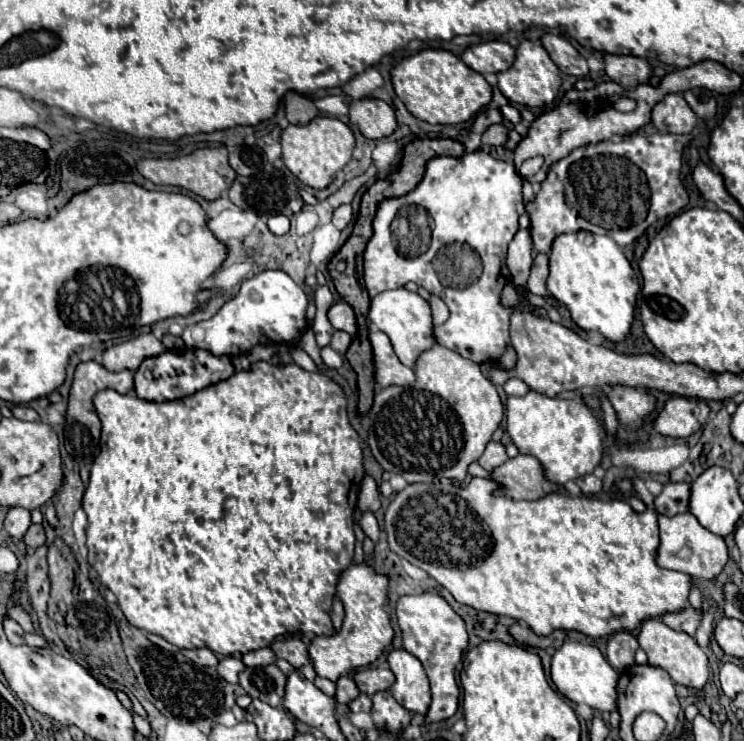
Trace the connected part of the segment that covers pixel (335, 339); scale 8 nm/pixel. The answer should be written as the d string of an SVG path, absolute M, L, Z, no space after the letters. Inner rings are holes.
M334 331L334 333L332 333L330 347L332 347L334 351L338 351L338 353L346 353L350 341L352 341L352 337L350 337L346 331Z

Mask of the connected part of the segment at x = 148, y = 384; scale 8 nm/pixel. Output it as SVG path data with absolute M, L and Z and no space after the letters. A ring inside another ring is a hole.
M186 349L184 353L164 351L156 357L148 357L142 361L138 371L134 373L134 391L140 399L146 401L172 401L188 397L208 385L214 385L222 379L228 379L234 373L234 367L228 357L216 357L210 351L202 349Z

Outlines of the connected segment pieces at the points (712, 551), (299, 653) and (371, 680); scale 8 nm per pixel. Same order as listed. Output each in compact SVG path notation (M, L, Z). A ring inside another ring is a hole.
M682 513L682 515L674 515L674 517L658 515L658 527L660 527L660 545L658 545L658 551L656 551L658 567L686 573L686 575L694 577L696 581L714 579L714 577L720 575L720 571L724 569L724 565L728 561L726 543L724 543L722 537L718 537L718 535L710 533L706 527L702 527L698 523L698 519L694 519L694 515L690 515L690 513ZM684 547L688 547L692 551L688 559L678 557L678 553Z
M286 639L286 641L274 641L270 649L276 653L278 659L286 659L294 669L300 669L302 665L310 663L308 649L300 639Z
M372 667L372 669L360 669L354 673L354 681L358 689L366 695L374 695L378 691L388 689L394 683L394 673L388 667Z

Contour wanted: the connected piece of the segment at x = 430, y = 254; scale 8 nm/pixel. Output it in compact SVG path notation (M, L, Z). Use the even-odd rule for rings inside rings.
M484 151L466 153L460 159L432 157L426 163L422 181L414 191L410 191L410 195L386 201L396 201L398 215L384 215L382 209L378 215L374 215L374 233L364 251L364 281L370 297L376 297L378 293L388 289L404 287L408 281L424 287L428 293L438 295L450 309L448 321L434 329L436 343L456 351L458 355L474 363L494 363L504 353L504 347L508 343L510 309L500 305L500 289L508 281L508 269L504 263L506 249L510 239L518 231L518 217L520 213L524 213L522 177L518 175L518 171L514 171L512 163L494 159Z

